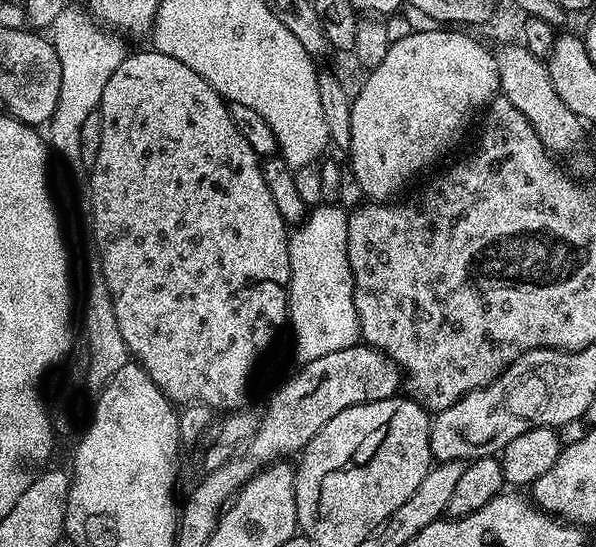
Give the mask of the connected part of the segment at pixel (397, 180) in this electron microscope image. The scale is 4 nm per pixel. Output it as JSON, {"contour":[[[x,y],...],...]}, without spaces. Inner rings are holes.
{"contour":[[[441,30],[445,32],[413,32],[410,36],[401,36],[392,41],[387,50],[387,58],[383,58],[383,62],[379,62],[379,66],[375,66],[368,73],[369,76],[351,100],[351,146],[347,150],[349,156],[348,163],[354,170],[356,178],[362,187],[364,195],[373,202],[389,202],[394,199],[393,196],[412,176],[420,174],[424,168],[432,166],[436,160],[441,160],[461,139],[465,136],[465,131],[469,128],[469,123],[488,105],[494,96],[498,95],[497,87],[497,67],[493,61],[493,52],[485,49],[477,40],[472,40],[469,36],[464,36],[461,30]]]}

